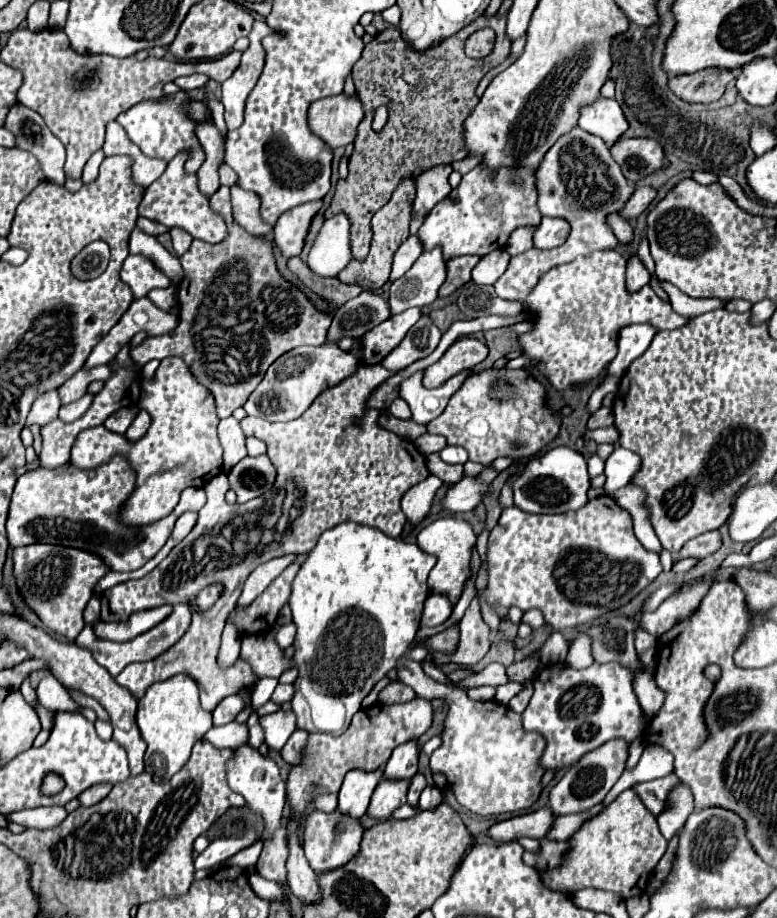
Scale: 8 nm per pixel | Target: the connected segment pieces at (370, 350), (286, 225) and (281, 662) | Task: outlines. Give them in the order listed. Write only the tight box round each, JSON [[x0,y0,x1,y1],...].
[[360,309,420,365],[274,201,322,257],[242,629,294,677]]

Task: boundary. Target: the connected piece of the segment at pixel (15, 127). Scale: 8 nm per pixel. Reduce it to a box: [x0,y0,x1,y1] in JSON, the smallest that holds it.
[4,103,64,183]

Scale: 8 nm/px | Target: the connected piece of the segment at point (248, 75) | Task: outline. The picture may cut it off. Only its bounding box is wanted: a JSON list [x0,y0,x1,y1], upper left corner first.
[222,21,270,131]

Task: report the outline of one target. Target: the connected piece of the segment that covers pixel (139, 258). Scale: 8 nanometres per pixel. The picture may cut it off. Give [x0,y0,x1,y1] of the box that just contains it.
[120,255,172,299]

